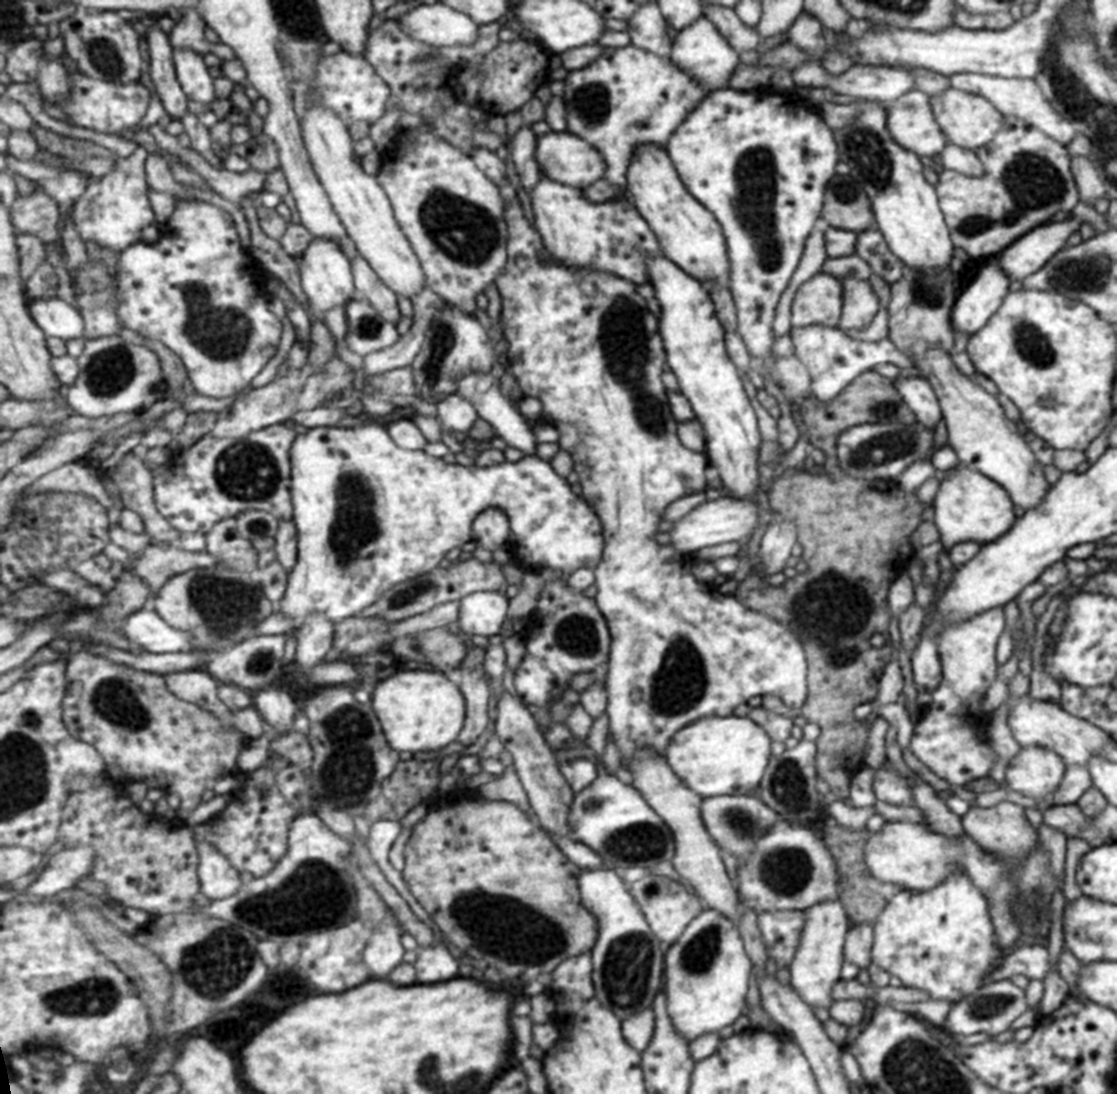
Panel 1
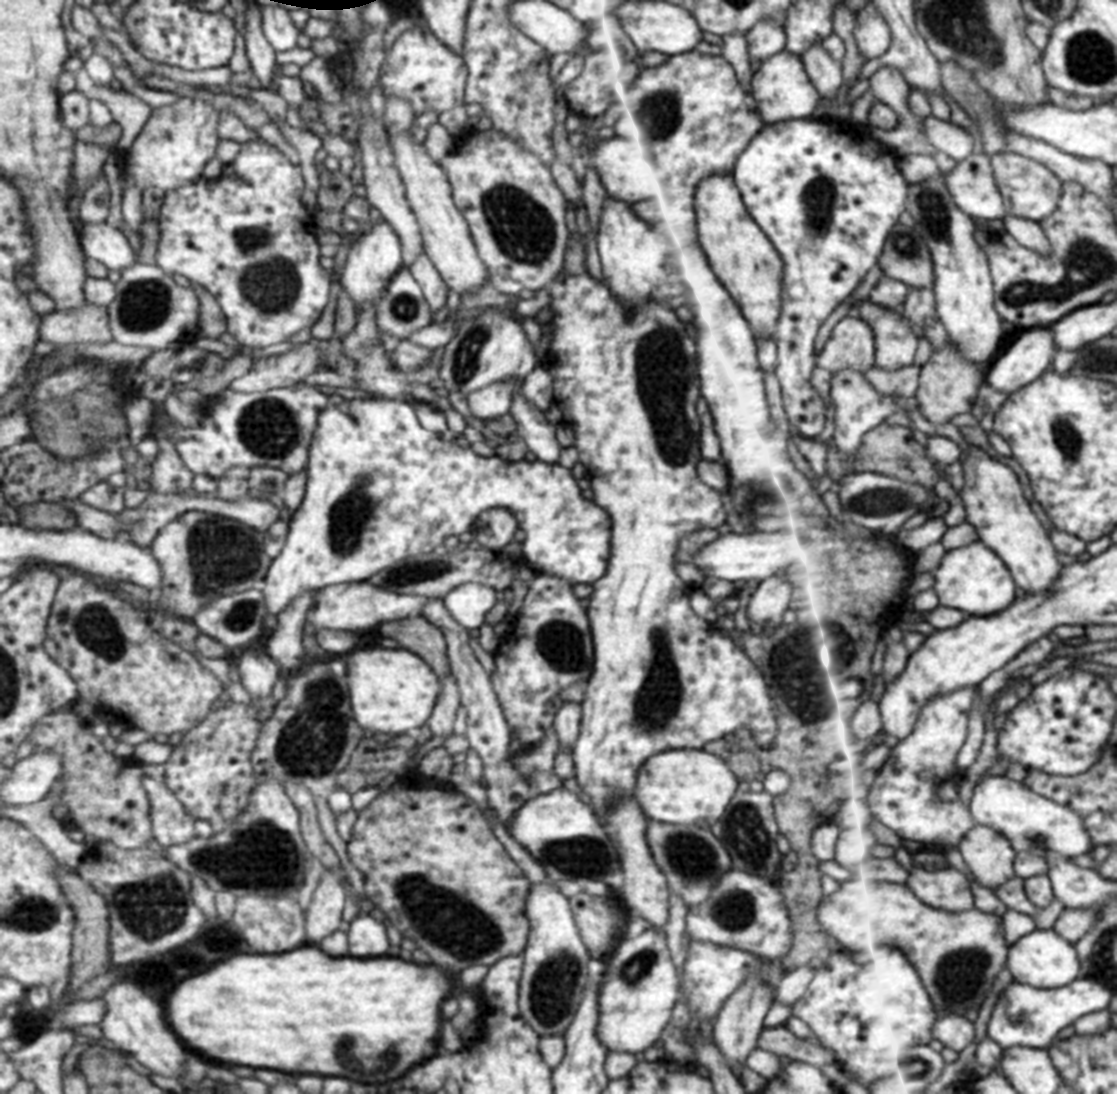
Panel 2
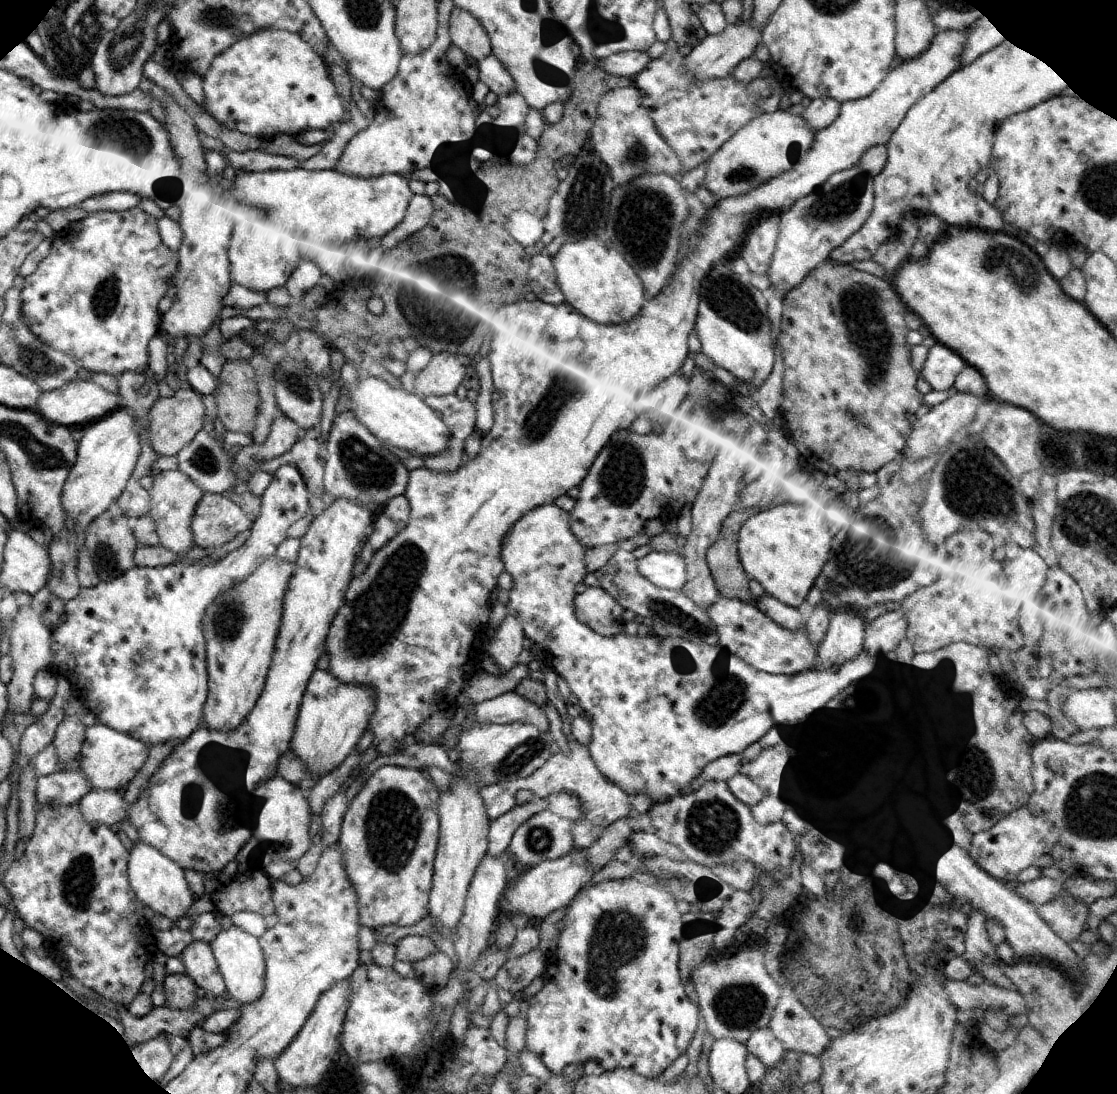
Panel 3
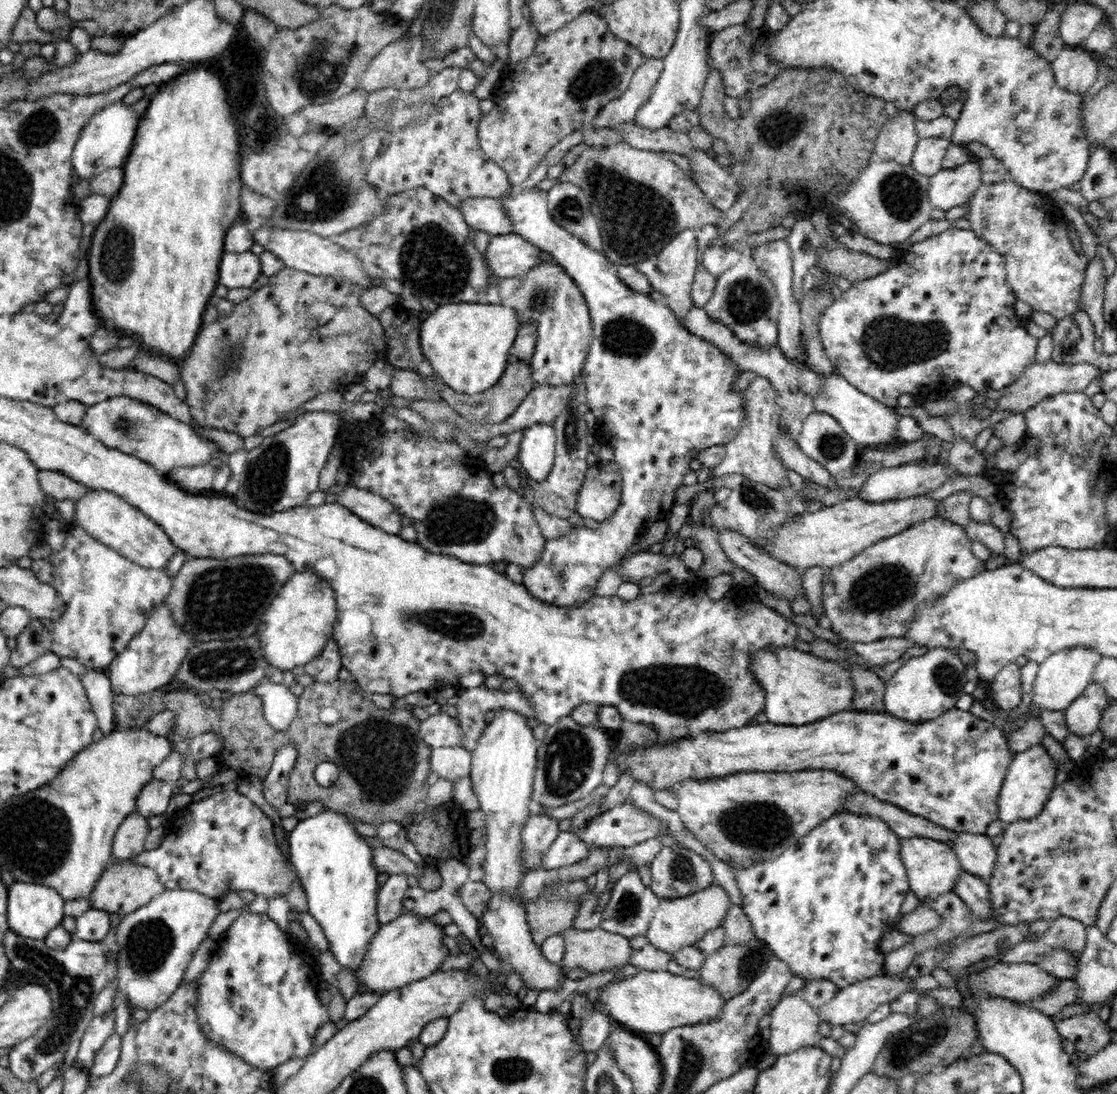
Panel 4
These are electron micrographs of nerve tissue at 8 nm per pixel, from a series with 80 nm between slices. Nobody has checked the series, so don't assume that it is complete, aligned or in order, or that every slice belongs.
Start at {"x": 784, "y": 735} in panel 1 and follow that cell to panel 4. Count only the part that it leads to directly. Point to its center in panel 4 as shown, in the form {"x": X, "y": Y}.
{"x": 325, "y": 666}

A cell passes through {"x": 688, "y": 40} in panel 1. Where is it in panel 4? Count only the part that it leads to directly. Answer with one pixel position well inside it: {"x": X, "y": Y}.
{"x": 930, "y": 863}

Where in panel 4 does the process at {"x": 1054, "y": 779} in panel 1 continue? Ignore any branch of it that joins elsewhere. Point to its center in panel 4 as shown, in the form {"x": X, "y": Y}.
{"x": 123, "y": 886}

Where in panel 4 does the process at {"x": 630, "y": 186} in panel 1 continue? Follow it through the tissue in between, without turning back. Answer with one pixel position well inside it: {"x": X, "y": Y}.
{"x": 754, "y": 816}

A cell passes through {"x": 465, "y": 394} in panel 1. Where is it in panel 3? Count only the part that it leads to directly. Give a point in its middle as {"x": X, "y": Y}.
{"x": 508, "y": 640}

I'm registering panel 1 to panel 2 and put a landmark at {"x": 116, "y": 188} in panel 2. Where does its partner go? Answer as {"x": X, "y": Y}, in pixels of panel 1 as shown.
{"x": 58, "y": 264}

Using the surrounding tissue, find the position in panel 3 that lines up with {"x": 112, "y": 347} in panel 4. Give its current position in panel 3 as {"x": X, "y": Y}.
{"x": 920, "y": 221}

